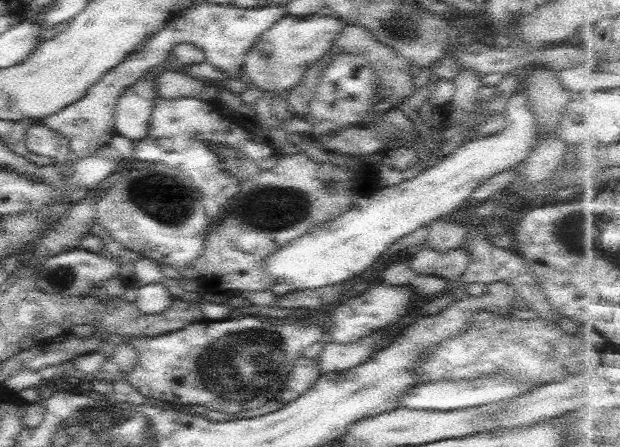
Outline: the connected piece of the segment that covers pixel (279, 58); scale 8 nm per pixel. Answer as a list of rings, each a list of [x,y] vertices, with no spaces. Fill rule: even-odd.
[[[284,15],[279,21],[273,23],[257,42],[247,51],[242,64],[244,76],[256,86],[257,92],[274,90],[278,93],[292,89],[304,75],[305,69],[325,53],[328,53],[342,28],[346,23],[336,17],[310,15],[307,17],[293,17]]]

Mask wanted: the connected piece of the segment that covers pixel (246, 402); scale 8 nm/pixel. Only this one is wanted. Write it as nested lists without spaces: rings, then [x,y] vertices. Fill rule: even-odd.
[[[253,315],[244,316],[220,321],[203,319],[157,336],[129,338],[128,341],[136,351],[136,365],[124,379],[145,398],[161,402],[198,404],[207,406],[209,410],[223,410],[227,414],[263,406],[265,402],[276,398],[295,362],[311,344],[319,340],[324,330],[321,325],[310,321],[281,324]]]

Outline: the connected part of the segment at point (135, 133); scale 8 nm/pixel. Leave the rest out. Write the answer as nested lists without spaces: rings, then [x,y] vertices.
[[[145,74],[128,86],[117,99],[114,108],[114,127],[117,135],[126,136],[129,140],[141,140],[147,134],[152,108],[153,99],[158,95],[156,91],[156,77]]]

